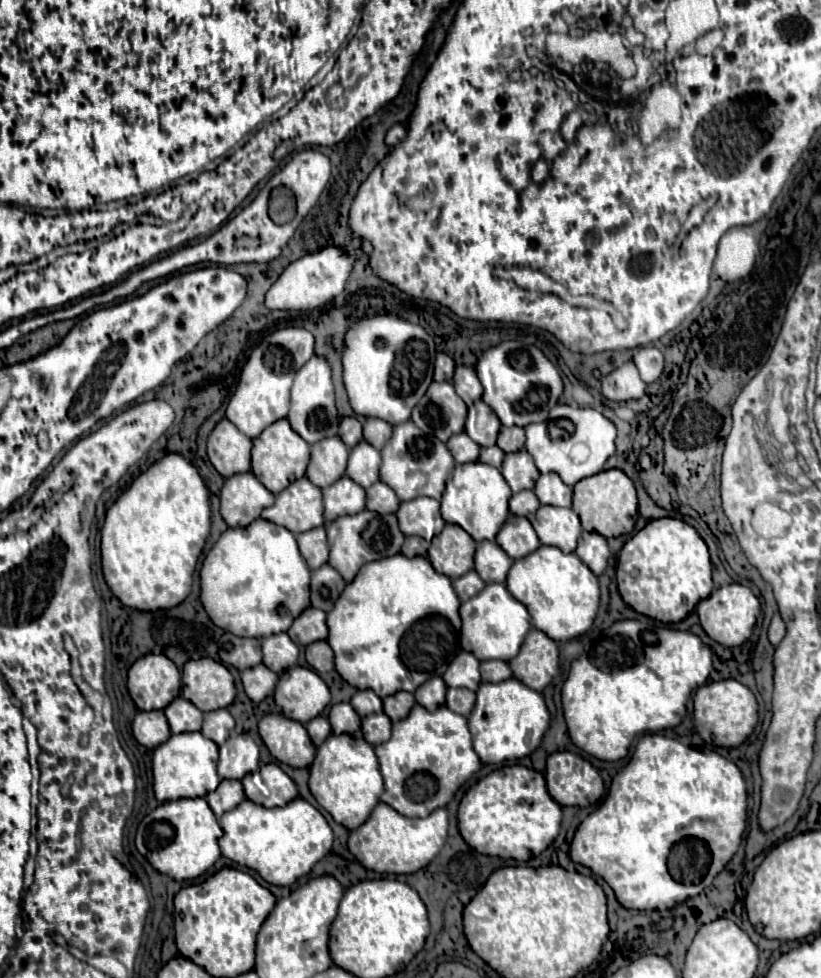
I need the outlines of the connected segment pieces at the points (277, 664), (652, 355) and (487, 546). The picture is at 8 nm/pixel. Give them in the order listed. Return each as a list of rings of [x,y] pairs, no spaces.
[[[286,632],[262,638],[262,652],[264,652],[262,660],[264,666],[274,670],[276,674],[294,666],[298,660],[298,646],[290,640]]]
[[[644,346],[644,348],[638,348],[638,372],[640,372],[640,378],[646,382],[646,384],[652,384],[660,378],[662,370],[664,370],[664,358],[662,358],[662,352],[656,348],[656,346]]]
[[[480,542],[474,554],[474,568],[484,582],[504,582],[512,558],[496,542]]]

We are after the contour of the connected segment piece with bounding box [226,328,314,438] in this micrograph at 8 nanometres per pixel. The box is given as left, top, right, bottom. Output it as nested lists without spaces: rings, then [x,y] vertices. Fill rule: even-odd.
[[[282,328],[266,336],[242,368],[238,388],[226,406],[226,418],[248,438],[256,438],[266,426],[288,416],[294,374],[314,356],[314,336],[304,328]]]

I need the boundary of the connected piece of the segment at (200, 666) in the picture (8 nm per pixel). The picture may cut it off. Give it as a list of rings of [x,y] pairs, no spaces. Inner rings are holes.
[[[212,658],[188,660],[182,670],[182,694],[202,712],[226,708],[236,696],[232,674]]]

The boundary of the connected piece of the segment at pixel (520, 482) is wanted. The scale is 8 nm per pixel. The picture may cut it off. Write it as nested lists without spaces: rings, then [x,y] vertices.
[[[518,450],[514,454],[506,454],[502,476],[506,478],[512,492],[520,492],[526,488],[534,488],[540,472],[534,466],[534,460],[530,458],[530,454],[526,450]]]

